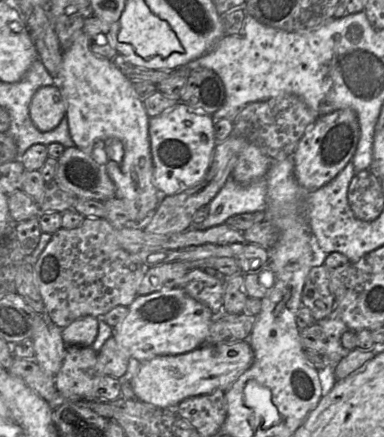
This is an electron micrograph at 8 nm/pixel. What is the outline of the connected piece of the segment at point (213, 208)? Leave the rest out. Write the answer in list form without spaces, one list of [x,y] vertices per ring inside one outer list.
[[[229,177],[208,204],[207,218],[197,225],[191,225],[190,230],[202,231],[224,224],[229,217],[236,214],[266,211],[266,200],[267,184],[265,178],[243,185]]]

